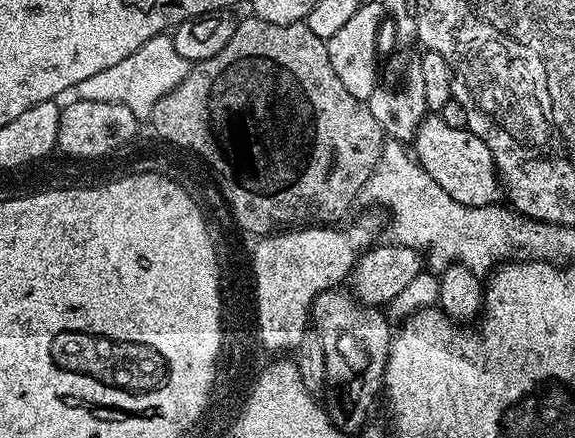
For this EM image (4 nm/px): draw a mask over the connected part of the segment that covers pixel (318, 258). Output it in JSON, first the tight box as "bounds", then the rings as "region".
{"bounds":[253,217,379,355],"region":[[[363,217],[359,223],[348,229],[347,233],[343,229],[335,229],[339,227],[295,227],[290,231],[279,231],[274,235],[267,235],[262,238],[263,241],[259,246],[254,246],[253,249],[253,317],[257,322],[257,341],[264,345],[269,352],[275,353],[271,355],[283,355],[288,351],[294,351],[298,349],[301,339],[309,332],[309,322],[311,319],[311,304],[315,301],[315,297],[319,293],[323,293],[326,289],[334,289],[340,284],[339,281],[344,280],[345,275],[350,274],[353,268],[353,253],[351,257],[351,245],[363,245],[359,247],[367,247],[376,240],[375,231],[379,225],[379,221],[375,217]]]}

